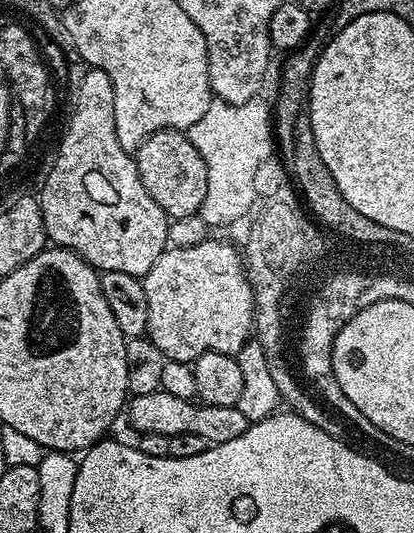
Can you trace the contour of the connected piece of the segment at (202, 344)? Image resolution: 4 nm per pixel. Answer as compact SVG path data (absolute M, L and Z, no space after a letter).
M205 239L191 249L169 247L144 275L145 292L149 302L147 337L164 353L166 360L174 359L192 365L203 353L214 351L236 357L239 349L250 342L255 331L253 321L253 290L246 275L245 264L234 244Z

